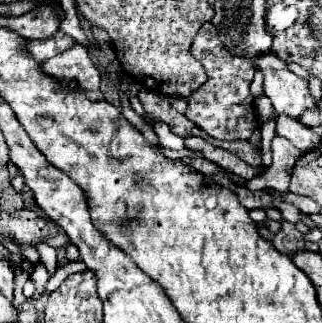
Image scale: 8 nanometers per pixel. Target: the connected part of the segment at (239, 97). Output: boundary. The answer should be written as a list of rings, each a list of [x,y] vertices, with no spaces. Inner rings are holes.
[[[204,24],[192,44],[192,54],[202,62],[208,76],[207,81],[187,98],[186,118],[192,120],[206,134],[220,140],[250,140],[260,148],[258,116],[254,114],[254,98],[250,92],[255,68],[245,58],[233,57],[218,38],[218,30],[212,24]],[[224,130],[224,132],[214,132]]]

